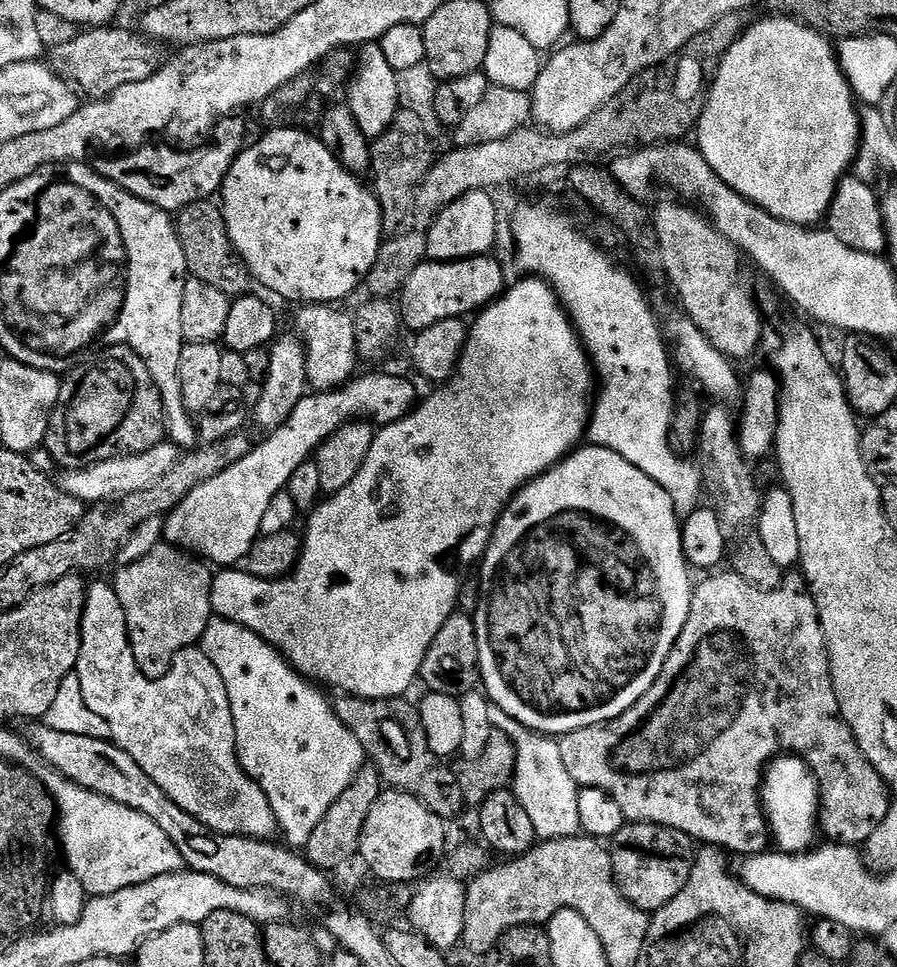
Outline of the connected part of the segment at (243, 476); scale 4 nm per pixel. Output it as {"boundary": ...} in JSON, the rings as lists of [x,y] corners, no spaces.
{"boundary":[[[372,372],[369,376],[357,375],[342,387],[334,389],[333,392],[305,394],[302,402],[294,406],[294,414],[290,414],[290,418],[286,418],[286,422],[278,426],[278,430],[267,433],[263,437],[264,441],[257,448],[250,449],[241,460],[240,457],[233,459],[232,465],[222,470],[218,478],[210,478],[210,482],[202,482],[198,490],[190,490],[190,494],[182,498],[180,505],[169,512],[164,521],[164,540],[173,546],[183,546],[189,553],[213,565],[220,564],[216,566],[239,565],[236,563],[239,560],[241,563],[247,557],[250,546],[254,546],[254,542],[262,534],[260,531],[262,518],[266,515],[270,502],[274,502],[279,492],[287,489],[294,470],[309,463],[316,449],[323,444],[326,438],[333,436],[343,424],[349,423],[353,418],[363,418],[376,426],[393,424],[408,415],[417,403],[416,388],[406,377],[383,376],[380,372]]]}

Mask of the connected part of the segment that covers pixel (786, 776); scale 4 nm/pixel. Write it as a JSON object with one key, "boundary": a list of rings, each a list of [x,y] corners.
{"boundary":[[[785,754],[768,765],[762,781],[762,803],[774,844],[781,852],[807,852],[817,843],[820,788],[799,756]]]}

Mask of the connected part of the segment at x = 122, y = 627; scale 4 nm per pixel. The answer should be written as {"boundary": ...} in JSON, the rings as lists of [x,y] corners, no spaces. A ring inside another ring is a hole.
{"boundary":[[[89,583],[87,590],[84,613],[82,614],[82,646],[78,654],[75,672],[82,682],[82,698],[86,698],[86,706],[90,706],[90,710],[94,710],[94,714],[98,714],[98,718],[102,718],[102,722],[106,722],[110,726],[112,743],[122,750],[126,750],[126,754],[130,754],[130,758],[134,758],[134,762],[138,762],[138,766],[142,766],[142,770],[146,770],[146,774],[151,780],[158,786],[162,786],[162,790],[172,801],[178,806],[182,806],[182,810],[186,810],[186,814],[198,818],[198,822],[202,822],[210,830],[227,836],[245,836],[254,840],[271,841],[275,837],[272,835],[277,835],[278,832],[276,815],[264,791],[245,774],[244,768],[240,764],[240,759],[236,757],[234,714],[230,710],[230,698],[226,694],[226,686],[222,682],[222,674],[218,674],[218,670],[214,670],[214,662],[210,662],[210,658],[206,658],[206,654],[200,651],[199,647],[193,646],[187,648],[185,652],[177,654],[176,661],[172,664],[172,669],[167,674],[160,676],[157,680],[149,680],[138,670],[138,666],[134,662],[134,654],[132,653],[128,627],[126,626],[126,614],[122,610],[122,602],[118,602],[118,594],[115,587],[111,583]]]}

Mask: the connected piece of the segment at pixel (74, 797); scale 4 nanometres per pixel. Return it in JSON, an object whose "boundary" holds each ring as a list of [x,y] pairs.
{"boundary":[[[48,770],[45,773],[42,783],[56,804],[58,840],[60,836],[64,843],[64,856],[68,859],[67,871],[74,873],[78,882],[82,882],[89,897],[114,894],[118,890],[126,890],[126,886],[138,886],[142,882],[150,882],[185,867],[182,854],[178,854],[170,838],[166,838],[166,834],[162,834],[160,827],[150,818],[146,818],[146,814],[138,814],[138,810],[130,810],[130,806],[122,806],[122,802],[102,798],[102,794],[94,794],[82,786],[71,784],[58,772]]]}

